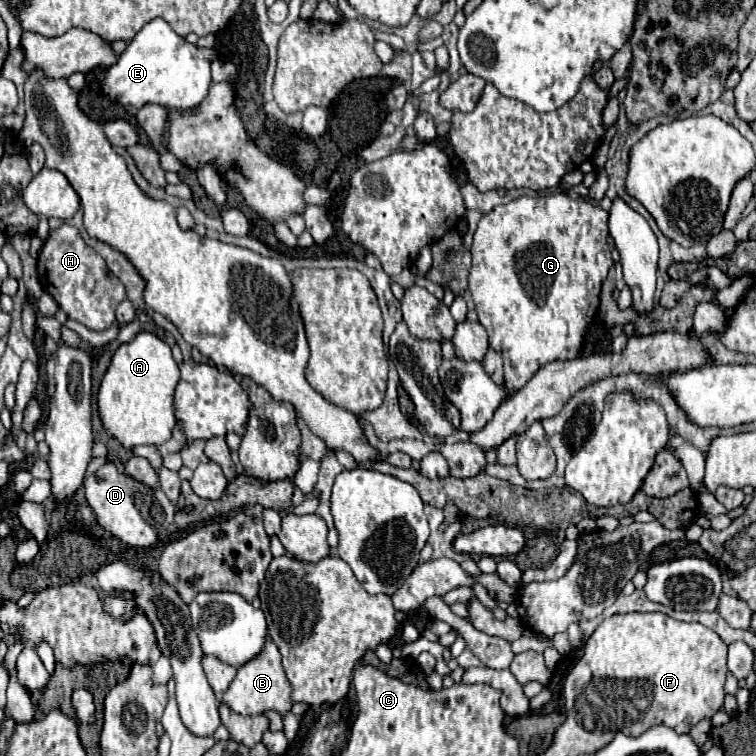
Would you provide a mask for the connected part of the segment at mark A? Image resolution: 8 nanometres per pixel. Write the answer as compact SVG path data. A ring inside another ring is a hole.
M138 333L130 343L122 343L112 355L110 367L98 389L98 415L104 431L124 449L136 445L162 445L176 427L174 389L180 371L170 347L152 333Z

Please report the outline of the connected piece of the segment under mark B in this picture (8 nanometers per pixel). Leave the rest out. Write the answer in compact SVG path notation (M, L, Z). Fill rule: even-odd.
M272 641L266 643L266 647L262 649L262 653L256 659L248 661L246 665L242 665L238 669L236 679L230 683L230 687L222 695L222 703L226 703L232 711L236 711L240 715L260 715L270 709L280 715L286 715L290 711L290 707L292 707L290 683L286 679L284 667L282 667L282 655Z

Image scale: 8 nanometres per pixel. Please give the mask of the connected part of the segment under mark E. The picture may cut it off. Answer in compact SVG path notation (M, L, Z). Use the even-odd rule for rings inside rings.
M154 19L142 27L142 31L130 41L118 63L112 65L104 75L104 93L132 107L146 103L158 103L162 107L196 107L208 95L212 85L210 63L216 59L216 51L198 47L176 35L164 19Z

